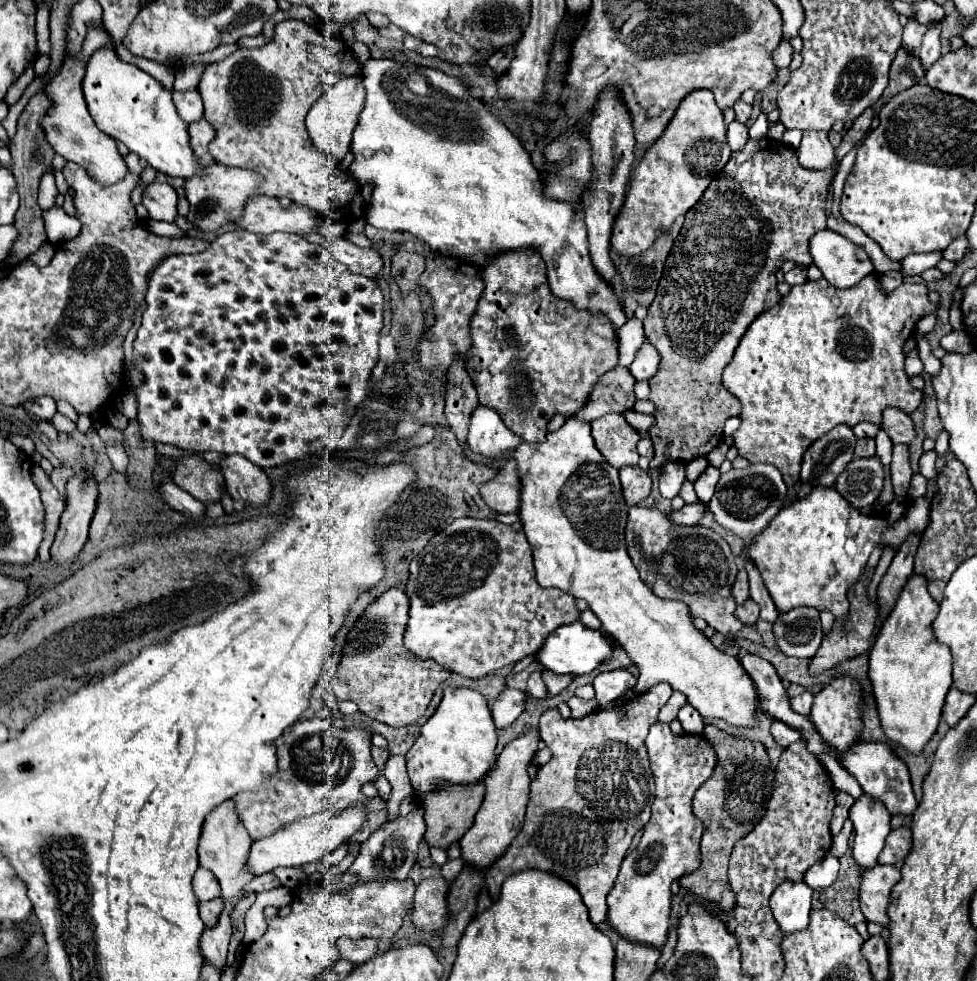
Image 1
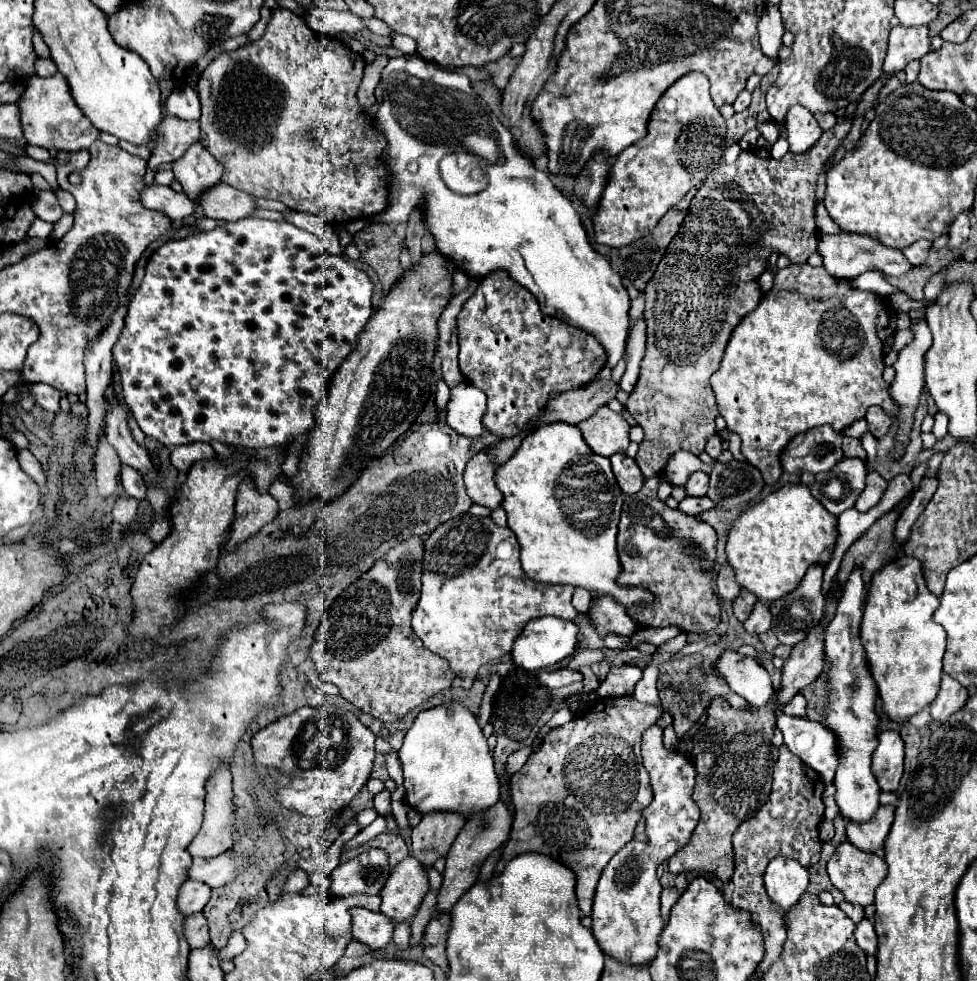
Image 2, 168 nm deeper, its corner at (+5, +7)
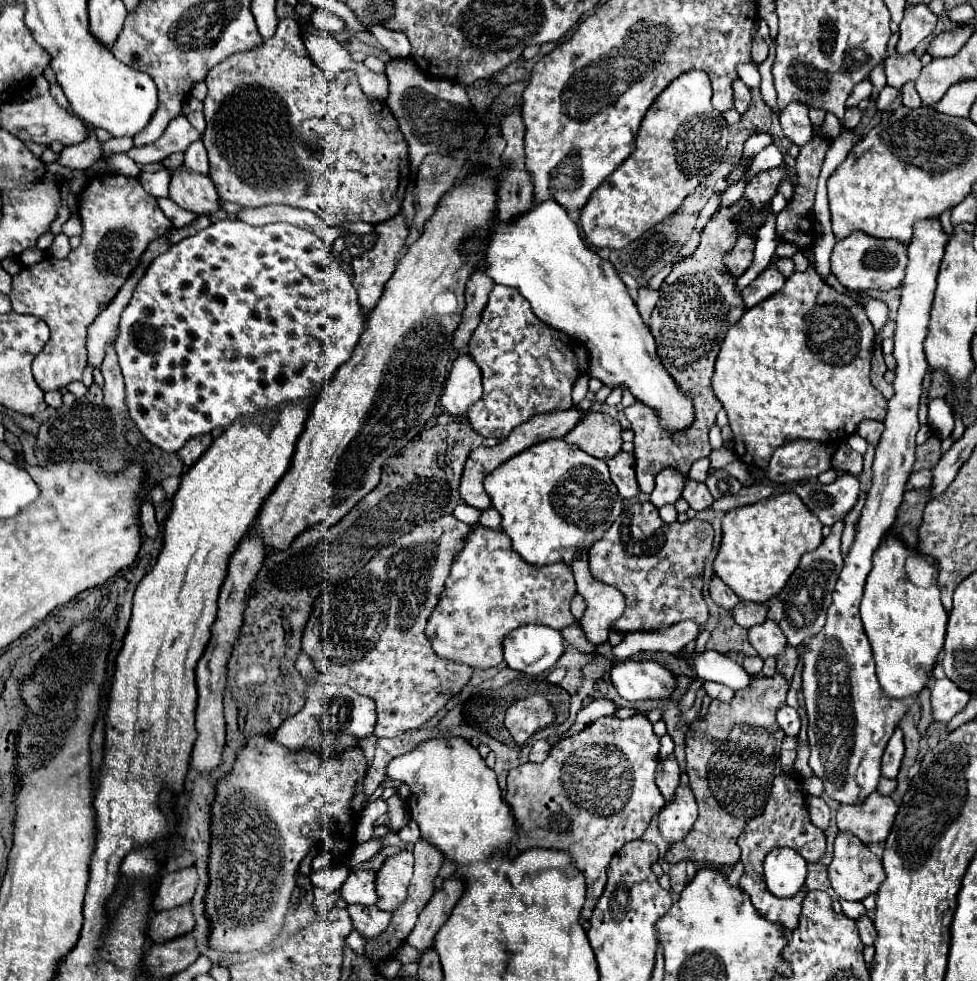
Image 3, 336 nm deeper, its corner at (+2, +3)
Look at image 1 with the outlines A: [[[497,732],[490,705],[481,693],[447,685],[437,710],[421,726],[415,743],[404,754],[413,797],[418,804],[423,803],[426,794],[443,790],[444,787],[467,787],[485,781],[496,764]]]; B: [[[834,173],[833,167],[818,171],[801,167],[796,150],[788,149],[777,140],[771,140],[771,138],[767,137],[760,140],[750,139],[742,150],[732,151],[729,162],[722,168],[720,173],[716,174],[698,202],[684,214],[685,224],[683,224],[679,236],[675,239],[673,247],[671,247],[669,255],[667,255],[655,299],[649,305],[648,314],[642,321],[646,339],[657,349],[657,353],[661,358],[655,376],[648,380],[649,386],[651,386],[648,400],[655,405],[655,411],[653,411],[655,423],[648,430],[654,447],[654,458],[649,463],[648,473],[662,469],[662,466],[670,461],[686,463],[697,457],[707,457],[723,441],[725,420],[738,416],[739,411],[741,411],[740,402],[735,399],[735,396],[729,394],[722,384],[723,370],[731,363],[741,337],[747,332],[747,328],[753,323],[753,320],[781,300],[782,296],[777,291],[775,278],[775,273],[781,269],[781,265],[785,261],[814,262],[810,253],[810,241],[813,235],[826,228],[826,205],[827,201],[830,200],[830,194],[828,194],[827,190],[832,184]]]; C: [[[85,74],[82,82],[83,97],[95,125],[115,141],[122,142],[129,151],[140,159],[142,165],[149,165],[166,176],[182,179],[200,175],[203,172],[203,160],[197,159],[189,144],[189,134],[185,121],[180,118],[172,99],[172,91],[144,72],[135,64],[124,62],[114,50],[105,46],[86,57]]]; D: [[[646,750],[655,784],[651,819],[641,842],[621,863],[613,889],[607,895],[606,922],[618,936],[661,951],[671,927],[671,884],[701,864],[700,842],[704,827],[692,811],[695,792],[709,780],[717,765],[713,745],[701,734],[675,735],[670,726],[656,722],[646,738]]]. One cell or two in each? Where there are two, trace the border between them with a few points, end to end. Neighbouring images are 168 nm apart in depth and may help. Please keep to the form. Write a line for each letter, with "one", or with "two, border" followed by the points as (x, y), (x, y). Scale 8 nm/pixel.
A: one
B: one
C: one
D: one

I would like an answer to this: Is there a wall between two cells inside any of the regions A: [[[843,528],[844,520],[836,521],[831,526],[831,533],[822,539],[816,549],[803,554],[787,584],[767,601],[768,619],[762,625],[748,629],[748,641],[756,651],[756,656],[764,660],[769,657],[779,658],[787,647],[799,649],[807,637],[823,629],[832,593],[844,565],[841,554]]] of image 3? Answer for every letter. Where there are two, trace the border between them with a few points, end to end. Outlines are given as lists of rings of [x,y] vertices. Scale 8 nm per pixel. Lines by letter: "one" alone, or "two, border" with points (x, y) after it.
A: two, border (768, 619), (770, 618), (779, 627), (785, 636), (788, 646)

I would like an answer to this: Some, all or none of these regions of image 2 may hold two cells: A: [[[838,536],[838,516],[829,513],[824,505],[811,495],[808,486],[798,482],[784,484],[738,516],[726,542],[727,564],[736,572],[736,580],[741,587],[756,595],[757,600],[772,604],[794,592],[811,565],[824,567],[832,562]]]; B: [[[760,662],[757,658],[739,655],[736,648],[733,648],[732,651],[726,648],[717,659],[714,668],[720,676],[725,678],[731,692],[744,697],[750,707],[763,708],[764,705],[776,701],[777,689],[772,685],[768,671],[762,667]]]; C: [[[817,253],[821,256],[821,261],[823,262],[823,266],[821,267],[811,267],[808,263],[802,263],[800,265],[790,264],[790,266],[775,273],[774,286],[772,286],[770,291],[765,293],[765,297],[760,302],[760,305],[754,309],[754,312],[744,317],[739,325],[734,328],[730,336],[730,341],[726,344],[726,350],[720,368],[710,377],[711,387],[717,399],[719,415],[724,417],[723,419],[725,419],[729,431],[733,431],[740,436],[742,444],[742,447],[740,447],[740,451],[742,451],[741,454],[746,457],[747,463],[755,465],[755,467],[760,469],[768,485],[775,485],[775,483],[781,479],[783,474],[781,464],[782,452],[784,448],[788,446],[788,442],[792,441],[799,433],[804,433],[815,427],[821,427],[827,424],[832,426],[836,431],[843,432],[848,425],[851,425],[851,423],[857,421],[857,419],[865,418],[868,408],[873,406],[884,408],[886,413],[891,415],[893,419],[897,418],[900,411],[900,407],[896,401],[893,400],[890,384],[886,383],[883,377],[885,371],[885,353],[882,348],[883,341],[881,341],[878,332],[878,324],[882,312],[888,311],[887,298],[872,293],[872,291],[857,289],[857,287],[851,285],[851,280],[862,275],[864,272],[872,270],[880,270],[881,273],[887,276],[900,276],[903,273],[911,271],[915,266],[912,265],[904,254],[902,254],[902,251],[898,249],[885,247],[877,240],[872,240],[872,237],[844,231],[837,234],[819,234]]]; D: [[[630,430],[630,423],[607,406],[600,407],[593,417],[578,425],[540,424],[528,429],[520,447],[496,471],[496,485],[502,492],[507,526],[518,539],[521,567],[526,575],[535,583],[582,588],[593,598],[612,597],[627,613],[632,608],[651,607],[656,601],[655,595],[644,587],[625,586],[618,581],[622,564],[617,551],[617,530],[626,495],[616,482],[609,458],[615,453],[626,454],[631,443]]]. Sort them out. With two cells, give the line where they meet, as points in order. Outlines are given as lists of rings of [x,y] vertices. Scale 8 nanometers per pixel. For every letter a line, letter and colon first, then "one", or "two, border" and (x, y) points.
A: one
B: one
C: two, border (823, 265), (834, 276), (851, 279)
D: two, border (576, 425), (585, 442), (595, 452), (608, 458)

